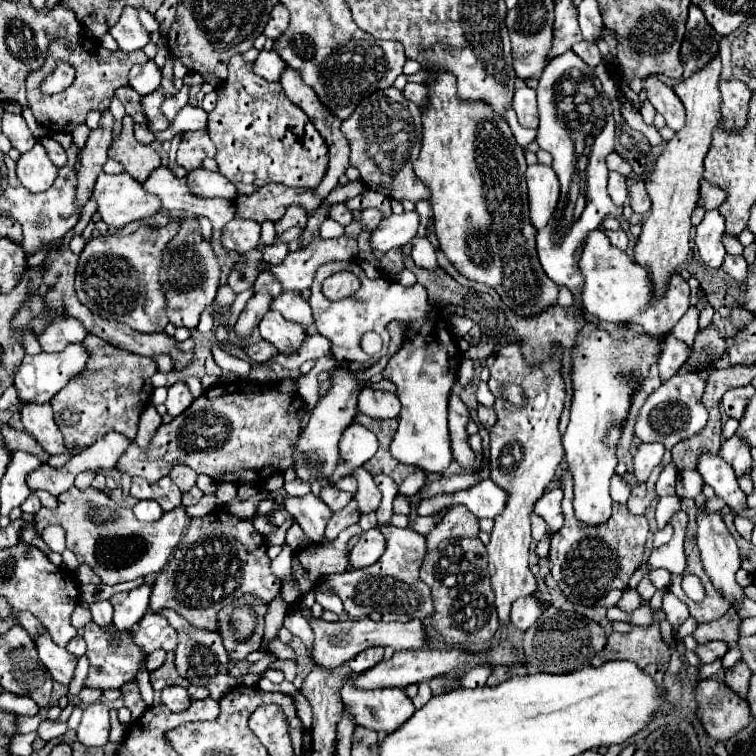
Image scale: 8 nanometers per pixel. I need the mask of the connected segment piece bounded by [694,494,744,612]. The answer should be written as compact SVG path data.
M698 494L694 498L696 506L698 506L698 534L696 534L696 544L698 544L698 550L700 550L700 560L702 560L702 566L710 578L710 582L714 584L714 588L718 590L718 594L730 602L730 608L734 612L738 612L740 608L740 602L744 600L744 590L742 586L736 582L736 572L740 570L740 552L738 552L738 546L736 546L736 540L732 538L732 534L728 532L726 524L722 522L722 516L718 512L714 514L704 514L702 508L706 504L706 498L704 494Z

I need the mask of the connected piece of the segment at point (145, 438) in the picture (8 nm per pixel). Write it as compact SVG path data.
M150 404L150 406L142 412L142 416L140 416L138 434L136 434L134 442L136 442L138 446L148 446L152 434L156 432L156 428L158 428L160 424L162 424L162 418L160 418L160 414L156 412L156 408Z

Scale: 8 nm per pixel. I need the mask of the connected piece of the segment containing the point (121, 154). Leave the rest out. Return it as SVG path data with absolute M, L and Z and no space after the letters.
M124 116L122 134L110 146L108 156L118 160L124 166L124 170L130 176L134 176L134 180L144 182L148 178L148 174L160 166L160 156L150 146L136 142L134 132L132 132L132 124L134 122L130 120L130 116Z

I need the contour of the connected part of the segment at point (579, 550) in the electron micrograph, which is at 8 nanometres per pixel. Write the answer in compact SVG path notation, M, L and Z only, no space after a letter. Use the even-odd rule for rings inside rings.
M562 472L562 490L564 490L564 526L552 536L550 542L550 572L558 582L560 590L570 602L596 606L610 590L624 590L630 576L638 570L644 554L644 542L648 536L648 522L644 516L634 516L626 506L614 504L614 512L606 524L586 526L574 518L572 510L572 476Z

